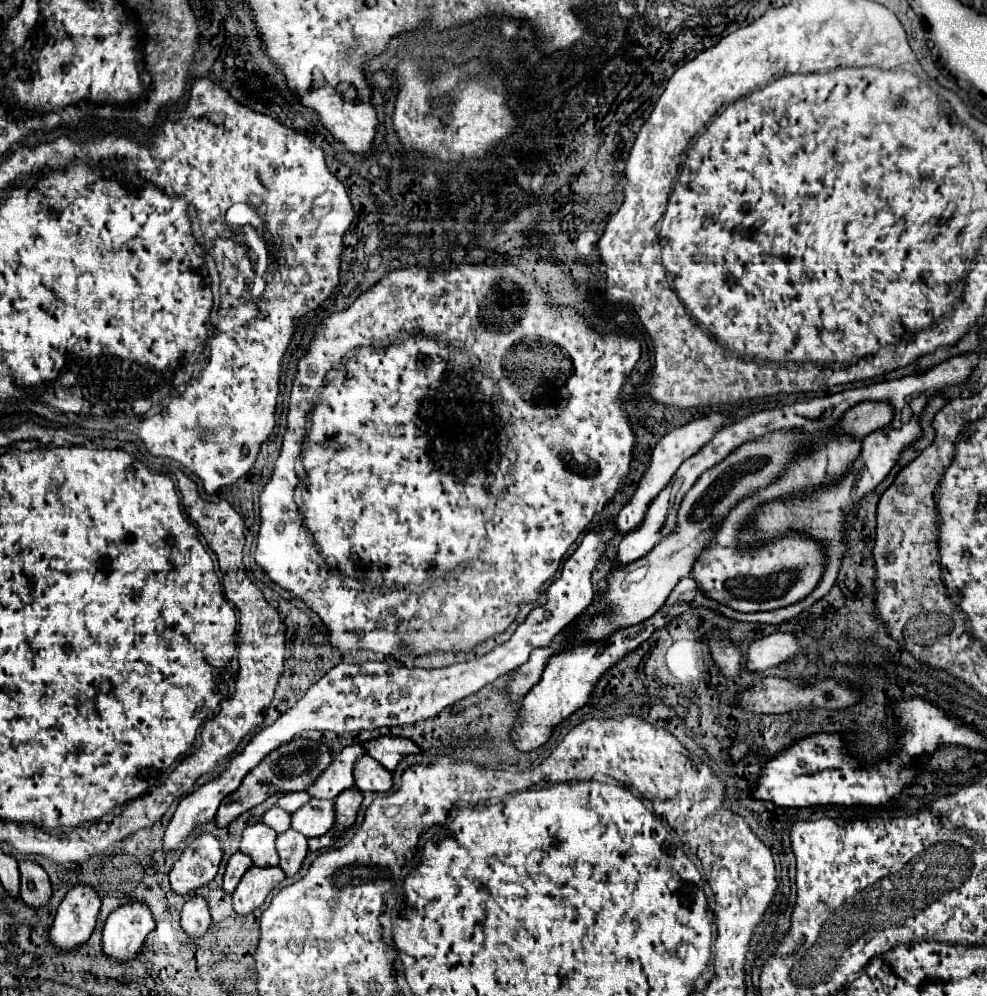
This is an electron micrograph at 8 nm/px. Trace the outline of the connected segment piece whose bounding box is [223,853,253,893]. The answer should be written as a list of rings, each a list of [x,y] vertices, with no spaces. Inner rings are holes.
[[[235,853],[229,863],[227,863],[227,869],[225,869],[225,879],[223,879],[223,889],[227,893],[233,893],[235,887],[239,885],[241,877],[245,875],[245,871],[253,867],[253,861],[251,857],[245,857],[245,853]]]

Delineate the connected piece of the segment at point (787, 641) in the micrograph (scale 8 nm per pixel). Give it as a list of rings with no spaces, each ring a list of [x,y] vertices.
[[[773,633],[755,643],[747,651],[745,669],[747,671],[765,671],[769,667],[787,661],[797,653],[797,639],[791,633]]]

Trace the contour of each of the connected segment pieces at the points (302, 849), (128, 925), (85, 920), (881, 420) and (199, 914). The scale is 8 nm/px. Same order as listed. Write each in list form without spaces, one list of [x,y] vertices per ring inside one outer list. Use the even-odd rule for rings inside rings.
[[[285,831],[277,837],[277,851],[281,857],[279,867],[283,869],[285,875],[295,875],[301,869],[301,863],[309,851],[307,837],[301,835],[299,831]]]
[[[143,901],[121,905],[105,921],[103,951],[115,961],[131,961],[139,955],[147,933],[153,929],[153,915]]]
[[[89,885],[71,887],[59,905],[55,923],[51,927],[53,945],[61,949],[73,949],[85,943],[95,929],[99,907],[101,899],[93,887]]]
[[[863,401],[849,411],[849,417],[845,417],[845,429],[857,433],[857,437],[865,437],[875,429],[889,425],[893,413],[895,411],[887,401]]]
[[[191,897],[181,911],[183,931],[189,933],[191,937],[201,937],[207,933],[209,925],[211,925],[211,915],[209,915],[207,901],[201,897]]]

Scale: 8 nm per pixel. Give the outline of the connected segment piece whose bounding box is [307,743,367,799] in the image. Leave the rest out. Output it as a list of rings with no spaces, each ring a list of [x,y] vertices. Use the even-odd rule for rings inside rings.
[[[355,743],[345,747],[341,753],[335,755],[329,769],[311,785],[307,791],[315,799],[335,799],[341,791],[355,785],[353,781],[353,765],[359,757],[363,757],[367,751],[363,745]]]

